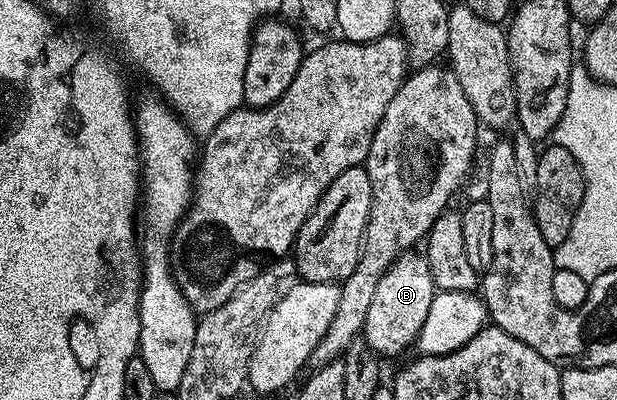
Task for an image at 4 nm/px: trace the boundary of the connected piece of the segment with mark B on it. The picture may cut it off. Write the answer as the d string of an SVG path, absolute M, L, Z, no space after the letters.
M416 250L400 253L395 262L378 278L374 298L370 301L370 310L366 313L362 339L384 358L396 356L407 348L411 349L422 330L422 322L426 322L426 313L430 311L430 302L437 291L430 266L423 255Z

